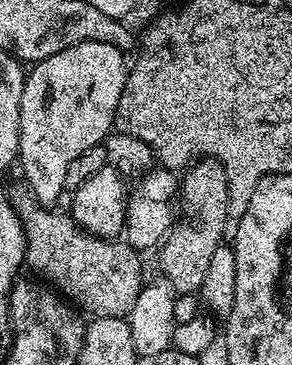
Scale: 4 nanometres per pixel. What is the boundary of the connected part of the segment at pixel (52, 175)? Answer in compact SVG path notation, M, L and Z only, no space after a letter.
M82 42L37 62L27 72L24 95L20 99L20 147L17 164L22 165L29 192L43 207L50 207L67 192L68 166L88 147L103 144L115 128L114 116L126 86L128 61L115 46L102 42Z

